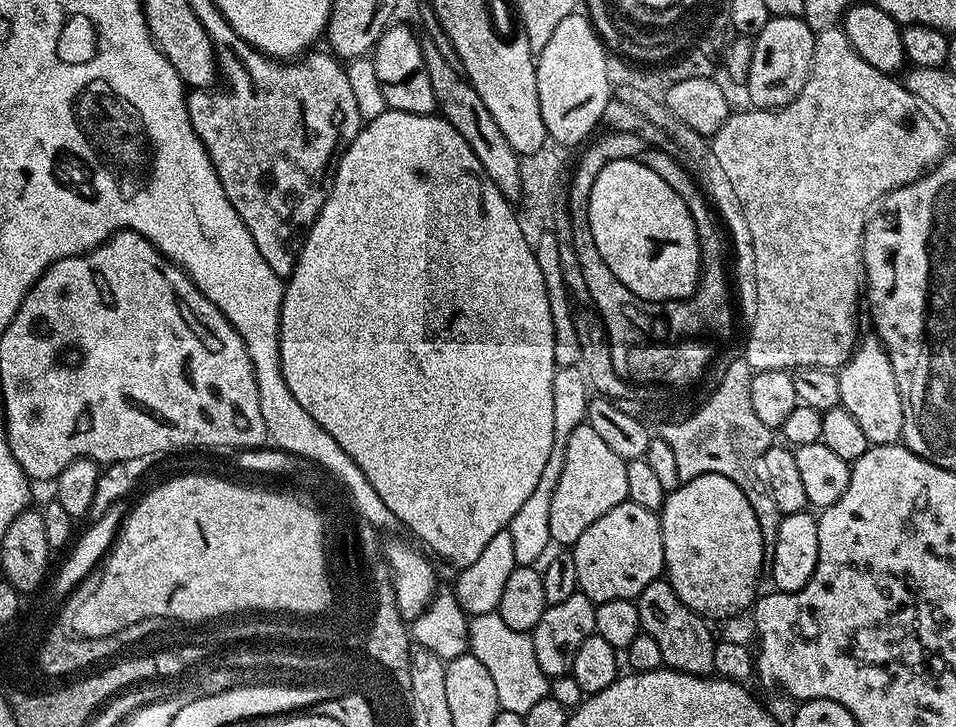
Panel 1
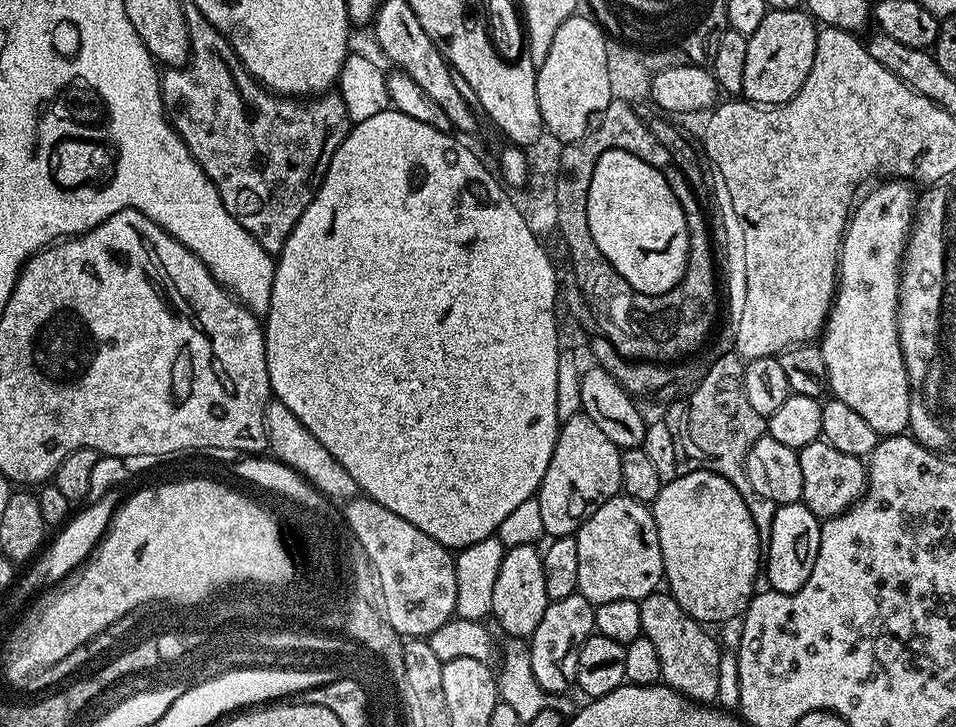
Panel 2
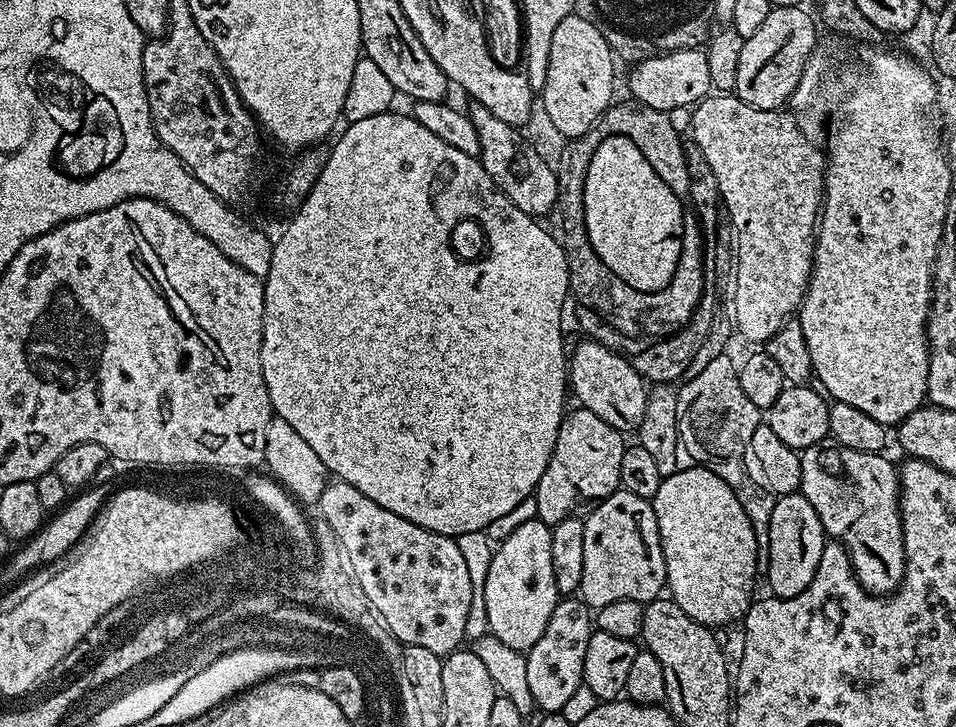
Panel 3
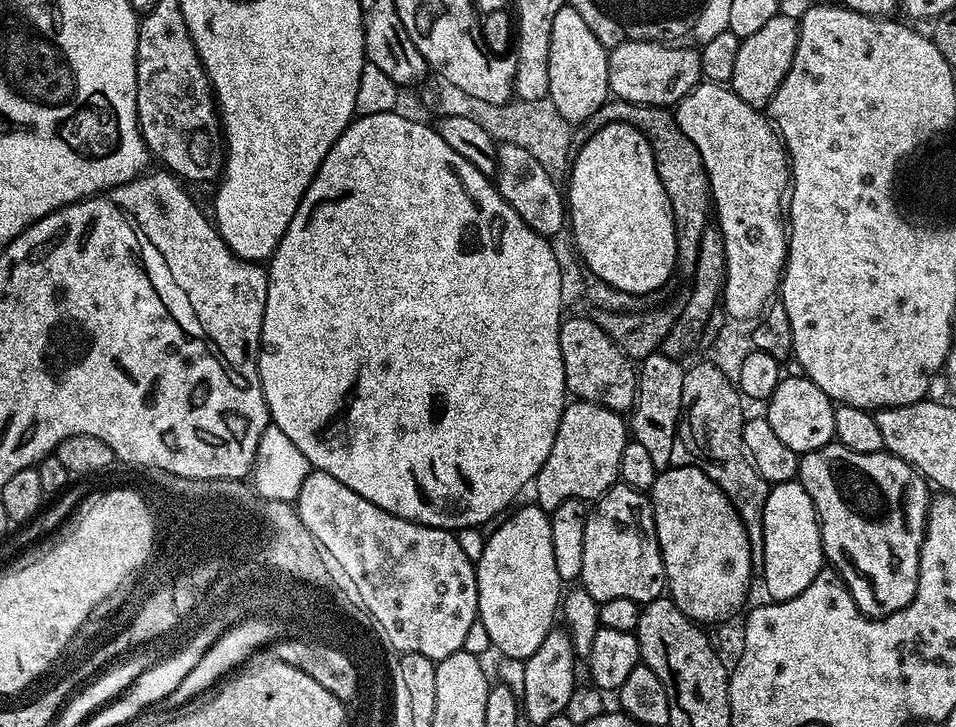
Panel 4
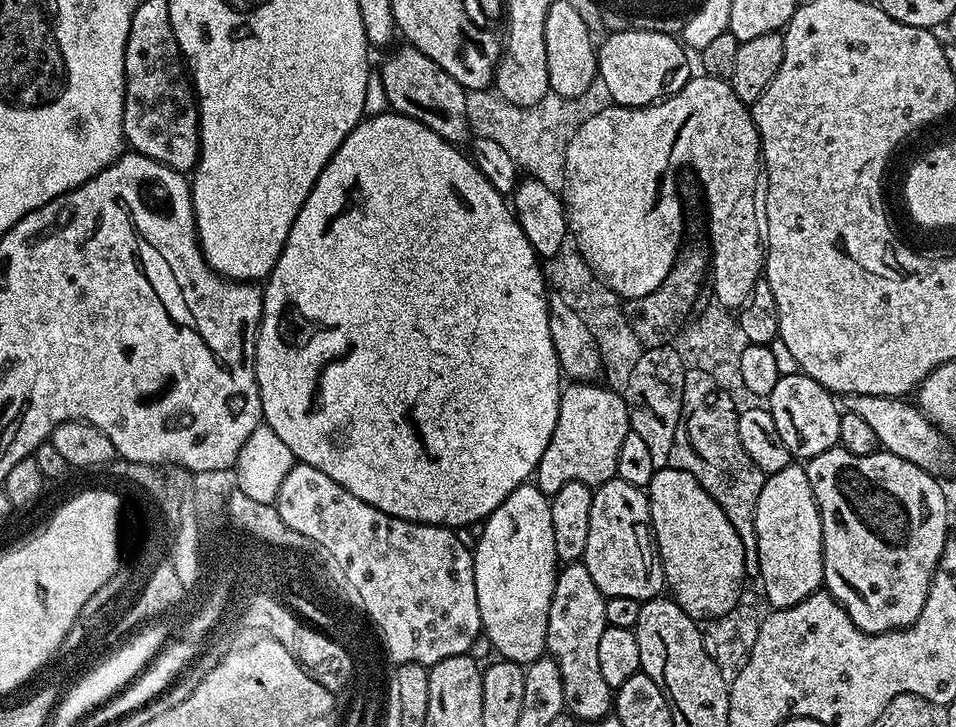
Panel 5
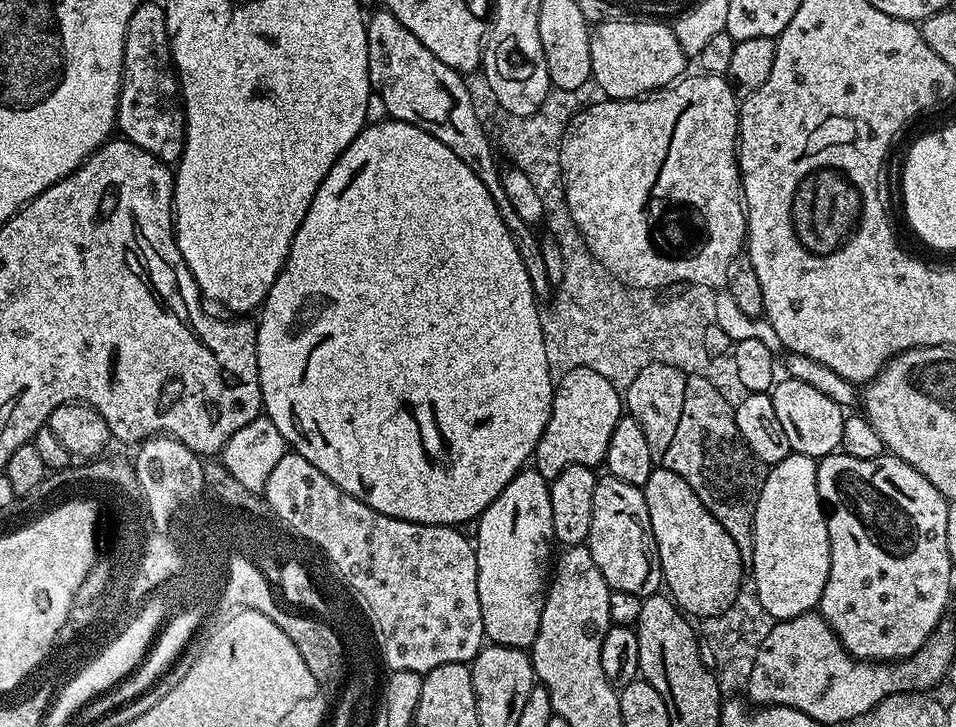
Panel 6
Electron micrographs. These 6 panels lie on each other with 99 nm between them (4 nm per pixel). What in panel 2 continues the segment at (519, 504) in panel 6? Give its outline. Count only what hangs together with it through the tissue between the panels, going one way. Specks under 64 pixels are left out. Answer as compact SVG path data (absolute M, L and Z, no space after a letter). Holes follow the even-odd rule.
M531 544L508 548L498 570L498 582L494 582L494 598L491 615L496 616L500 628L512 638L531 637L532 631L542 622L546 606L550 603L546 594L546 579L543 577L543 558L539 547Z

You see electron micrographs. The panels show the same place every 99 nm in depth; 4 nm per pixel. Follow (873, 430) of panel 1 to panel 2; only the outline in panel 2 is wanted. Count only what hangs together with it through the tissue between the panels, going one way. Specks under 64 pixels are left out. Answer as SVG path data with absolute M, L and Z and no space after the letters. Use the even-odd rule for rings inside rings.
M888 178L885 184L872 188L864 197L859 197L854 211L848 217L848 228L844 231L844 241L840 247L840 274L836 281L836 296L832 299L832 308L828 311L828 320L824 324L824 331L819 337L818 346L822 350L822 358L826 358L826 374L831 395L835 399L846 402L857 414L862 414L870 426L880 437L899 436L909 431L908 419L910 418L910 386L906 374L906 362L902 358L902 346L898 334L898 318L900 317L900 266L904 259L904 250L908 247L908 234L912 227L914 213L918 203L917 193L912 193L913 185L900 178Z

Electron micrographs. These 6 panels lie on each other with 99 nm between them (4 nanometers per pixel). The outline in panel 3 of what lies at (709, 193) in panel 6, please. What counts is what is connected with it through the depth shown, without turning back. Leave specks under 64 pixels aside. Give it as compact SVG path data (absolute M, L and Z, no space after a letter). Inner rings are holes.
M709 94L691 109L690 115L692 115L691 139L702 150L702 154L706 154L706 162L710 162L710 170L714 170L714 178L718 178L718 190L720 191L723 211L726 213L727 219L728 216L732 219L732 228L736 231L735 288L730 292L728 300L729 313L733 320L735 331L753 342L766 342L779 328L783 328L785 320L789 319L799 309L800 303L804 301L804 295L812 277L812 256L816 253L816 229L824 199L825 153L821 149L819 152L804 137L804 132L799 128L801 125L795 115L789 114L784 110L775 112L758 110L754 106L742 102L734 94ZM607 137L594 152L586 172L585 216L586 230L598 258L629 284L634 290L653 292L662 290L670 282L680 257L680 235L684 229L685 209L679 208L680 200L672 193L673 185L658 178L653 167L642 156L637 146L628 138Z

